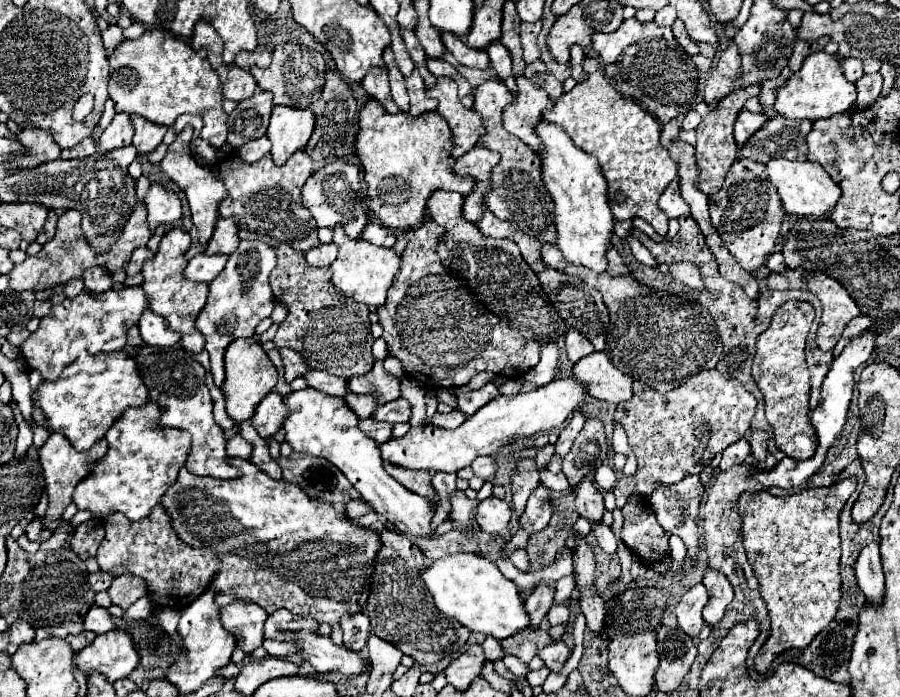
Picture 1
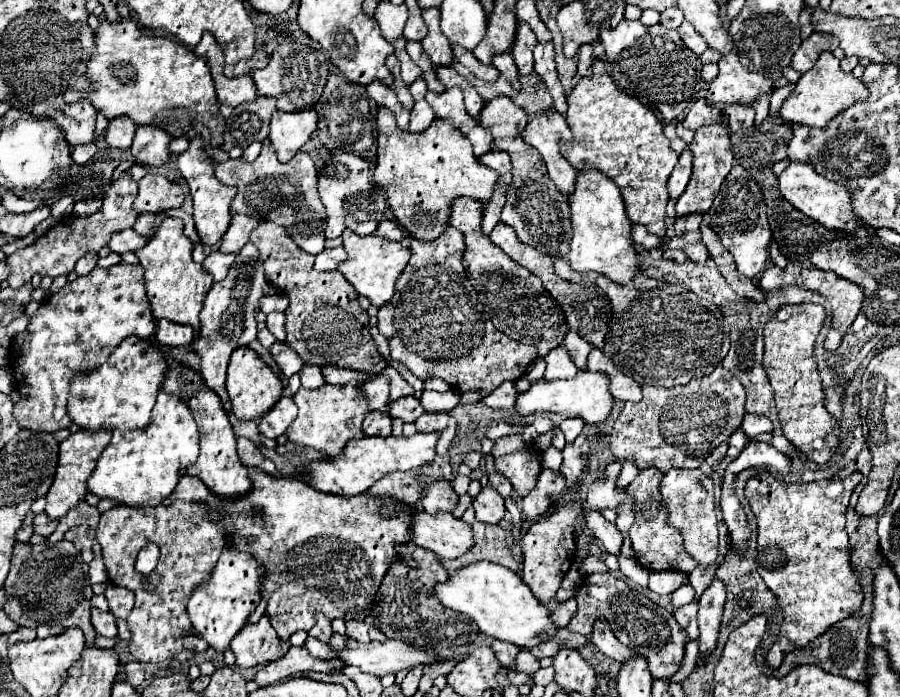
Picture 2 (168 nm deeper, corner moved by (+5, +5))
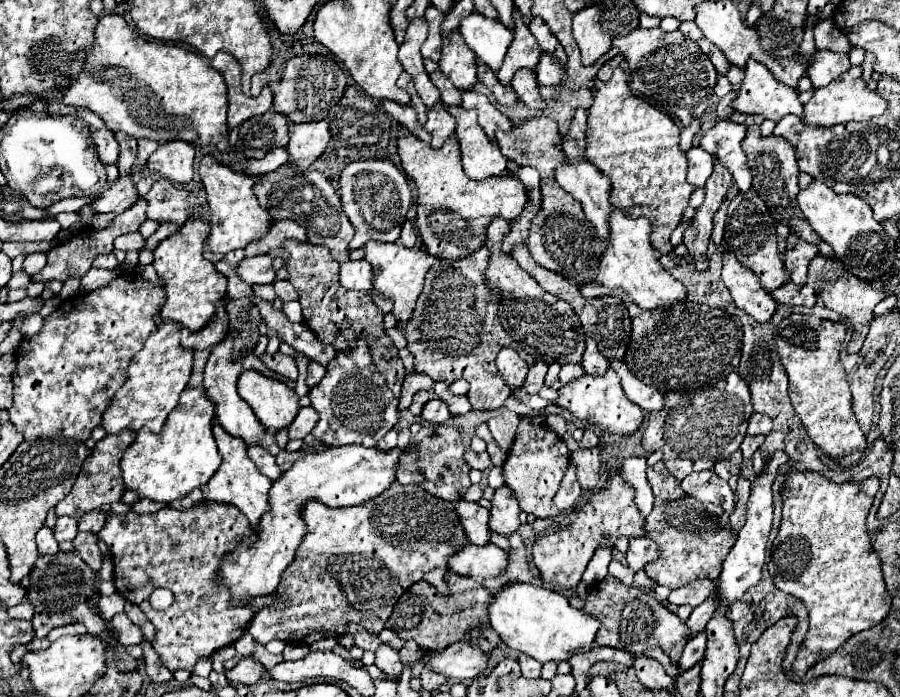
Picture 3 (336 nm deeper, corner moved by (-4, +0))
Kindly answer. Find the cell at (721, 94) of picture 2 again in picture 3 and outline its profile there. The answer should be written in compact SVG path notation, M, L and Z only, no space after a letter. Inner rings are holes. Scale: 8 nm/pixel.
M752 59L744 67L744 79L736 91L732 109L750 115L758 113L776 123L788 113L802 117L802 103L796 97L796 89L778 83L766 65Z

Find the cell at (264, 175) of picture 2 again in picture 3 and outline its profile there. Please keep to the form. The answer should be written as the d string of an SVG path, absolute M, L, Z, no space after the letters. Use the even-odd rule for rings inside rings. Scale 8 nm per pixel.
M284 163L276 171L270 171L266 175L260 175L252 187L254 195L258 197L260 205L270 213L272 221L280 219L294 219L298 221L308 235L308 241L314 245L328 247L332 257L336 261L348 259L348 243L354 235L354 229L350 227L350 221L346 219L340 197L330 183L330 179L324 177L320 171L298 171L294 165Z

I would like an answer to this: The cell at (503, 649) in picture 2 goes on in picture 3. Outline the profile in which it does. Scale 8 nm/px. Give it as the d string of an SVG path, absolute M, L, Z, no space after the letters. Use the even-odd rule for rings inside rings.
M520 653L518 655L518 663L520 663L520 669L522 669L522 675L528 677L528 679L536 679L540 677L540 669L542 669L542 663L538 663L536 659Z

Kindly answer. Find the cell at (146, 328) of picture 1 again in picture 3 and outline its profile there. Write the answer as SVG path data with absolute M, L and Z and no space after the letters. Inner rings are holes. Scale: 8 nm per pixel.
M220 303L220 309L216 311L214 319L202 329L202 331L188 331L188 329L182 329L182 337L180 337L180 345L184 349L192 349L192 351L198 351L198 349L210 349L214 347L216 343L220 343L228 333L228 315L224 311L224 303Z

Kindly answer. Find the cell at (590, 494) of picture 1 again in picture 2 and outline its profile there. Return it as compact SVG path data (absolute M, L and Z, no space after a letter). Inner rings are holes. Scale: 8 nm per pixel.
M589 512L587 514L587 526L595 532L597 540L605 546L605 550L609 554L619 554L621 546L623 546L623 534L617 530L615 524L607 522L601 512Z

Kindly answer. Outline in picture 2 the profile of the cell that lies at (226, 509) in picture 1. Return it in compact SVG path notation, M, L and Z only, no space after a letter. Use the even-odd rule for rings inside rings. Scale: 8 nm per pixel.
M249 468L249 476L253 480L251 492L241 500L223 500L215 498L207 490L207 486L195 476L183 476L177 484L175 494L169 496L173 500L201 500L209 502L215 510L215 522L225 524L227 540L235 542L237 550L247 550L255 556L255 560L265 568L265 582L263 582L263 600L267 602L265 614L271 620L271 626L281 636L281 640L289 640L299 630L311 630L315 626L315 614L323 612L329 618L343 618L343 620L357 620L363 622L371 606L375 602L375 594L381 586L383 576L387 574L389 566L401 560L399 552L395 550L399 544L409 544L409 526L413 526L413 510L417 506L409 506L397 502L395 498L385 496L369 496L359 494L353 498L321 494L307 486L297 478L275 478L259 468ZM261 506L263 514L257 514L253 508ZM313 538L341 538L341 540L313 540Z

